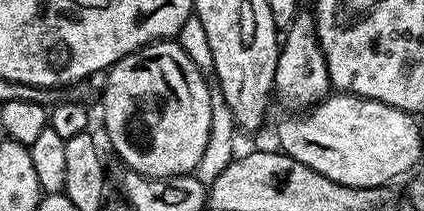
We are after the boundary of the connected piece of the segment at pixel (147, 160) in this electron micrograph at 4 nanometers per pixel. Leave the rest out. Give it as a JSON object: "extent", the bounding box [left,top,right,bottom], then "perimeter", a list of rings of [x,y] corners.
{"extent":[101,38,211,178],"perimeter":[[[173,38],[143,46],[108,69],[104,77],[105,93],[101,96],[101,120],[110,146],[117,151],[126,169],[151,178],[196,173],[199,158],[207,150],[207,134],[211,134],[211,84],[205,81],[205,76]]]}

